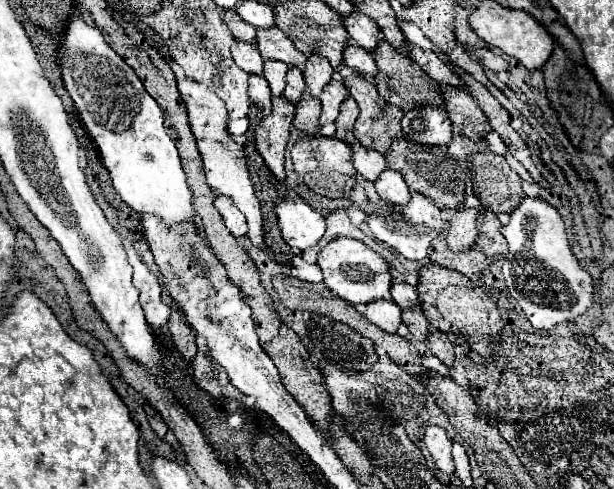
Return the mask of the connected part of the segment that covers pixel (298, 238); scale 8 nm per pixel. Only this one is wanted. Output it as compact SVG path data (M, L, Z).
M282 201L276 205L278 225L284 241L294 253L302 253L308 247L318 245L326 233L326 217L306 201Z

